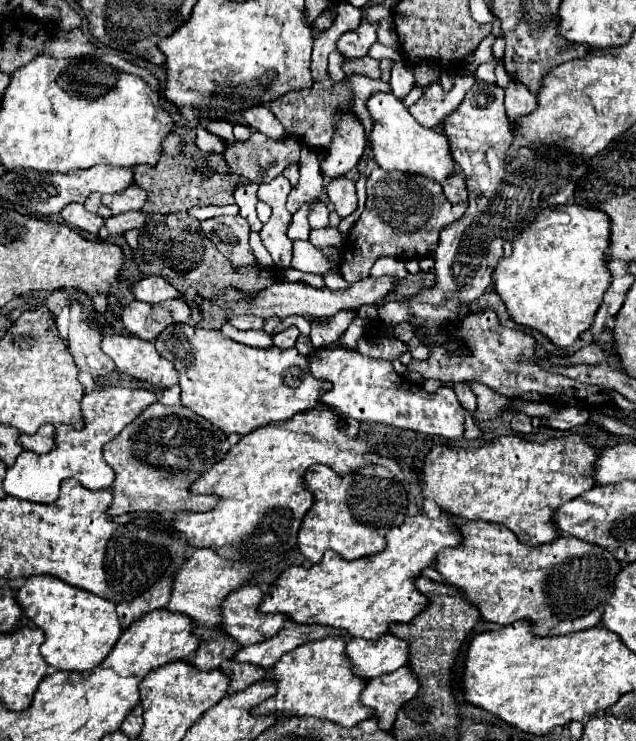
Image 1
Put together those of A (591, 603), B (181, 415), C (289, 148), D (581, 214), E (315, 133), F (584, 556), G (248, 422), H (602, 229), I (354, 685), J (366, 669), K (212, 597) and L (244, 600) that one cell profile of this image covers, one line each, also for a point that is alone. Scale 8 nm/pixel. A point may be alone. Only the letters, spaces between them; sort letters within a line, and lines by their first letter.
A F
B
C
D H
E
G
I
J
K
L

